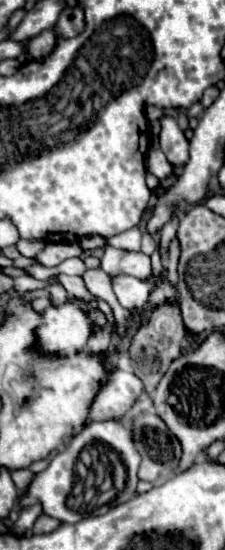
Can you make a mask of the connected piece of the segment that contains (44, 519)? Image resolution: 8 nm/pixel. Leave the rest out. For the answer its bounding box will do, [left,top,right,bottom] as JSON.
[34,516,62,534]

